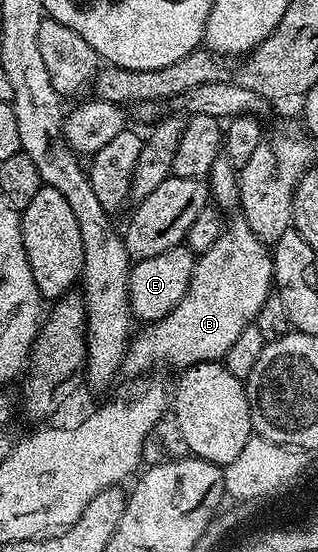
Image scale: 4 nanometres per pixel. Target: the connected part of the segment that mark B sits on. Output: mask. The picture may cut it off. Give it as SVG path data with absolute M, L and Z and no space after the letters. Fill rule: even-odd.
M235 212L232 218L228 217L225 226L222 236L204 254L198 255L191 283L177 308L173 308L173 312L166 314L161 321L144 325L143 331L140 334L138 331L132 337L121 363L124 371L127 369L131 374L139 374L135 376L143 376L150 366L186 368L196 366L199 362L218 362L226 359L237 336L241 336L245 328L252 326L257 312L261 312L261 304L265 304L267 297L273 293L275 263L269 253L268 243L255 235L241 212Z

